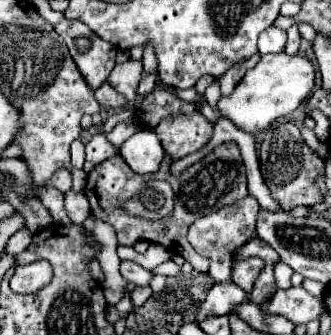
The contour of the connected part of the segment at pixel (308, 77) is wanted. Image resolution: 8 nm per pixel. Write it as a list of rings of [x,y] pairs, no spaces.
[[[267,54],[261,56],[255,68],[245,74],[245,78],[235,86],[231,96],[225,96],[219,100],[219,114],[223,118],[229,118],[237,124],[237,128],[257,134],[271,126],[281,116],[291,114],[313,90],[315,84],[315,68],[311,60],[301,58],[299,54],[287,56],[287,54]]]

